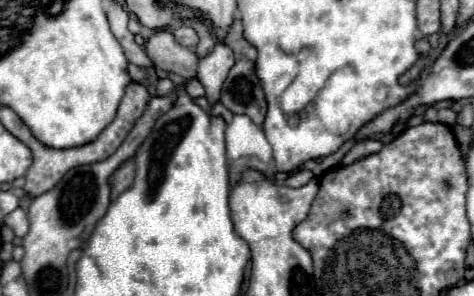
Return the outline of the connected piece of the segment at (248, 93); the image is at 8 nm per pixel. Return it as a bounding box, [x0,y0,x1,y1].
[220,20,266,126]

